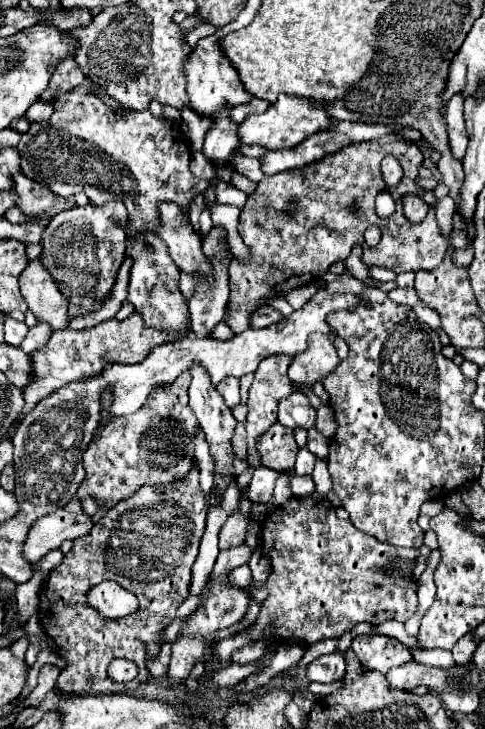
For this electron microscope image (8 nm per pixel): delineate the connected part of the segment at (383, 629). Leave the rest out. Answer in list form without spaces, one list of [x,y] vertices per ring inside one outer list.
[[[388,620],[380,625],[376,625],[370,635],[374,635],[375,633],[394,637],[408,647],[418,646],[416,638],[406,635],[404,624],[396,620]]]

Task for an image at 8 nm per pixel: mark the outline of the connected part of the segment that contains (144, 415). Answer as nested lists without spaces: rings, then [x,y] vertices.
[[[182,373],[172,385],[152,389],[152,397],[148,397],[134,415],[112,419],[108,419],[108,409],[113,395],[109,390],[102,392],[102,415],[106,423],[84,453],[86,477],[76,493],[80,499],[94,495],[100,505],[112,507],[130,497],[142,485],[164,485],[186,477],[194,459],[194,453],[190,451],[190,437],[194,437],[198,425],[196,415],[188,405],[188,385],[190,373]]]

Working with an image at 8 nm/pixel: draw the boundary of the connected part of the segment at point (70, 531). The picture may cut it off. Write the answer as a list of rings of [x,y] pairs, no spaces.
[[[72,497],[64,507],[58,507],[54,513],[40,517],[24,541],[24,559],[30,563],[40,561],[48,551],[58,549],[66,539],[78,539],[92,531],[94,521],[84,513],[80,499]]]

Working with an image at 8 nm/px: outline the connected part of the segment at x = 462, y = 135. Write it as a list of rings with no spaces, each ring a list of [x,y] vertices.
[[[456,93],[456,97],[452,97],[448,101],[446,125],[448,125],[452,155],[456,159],[462,159],[466,153],[466,145],[468,145],[468,131],[466,131],[466,123],[464,123],[464,95],[462,93]]]

